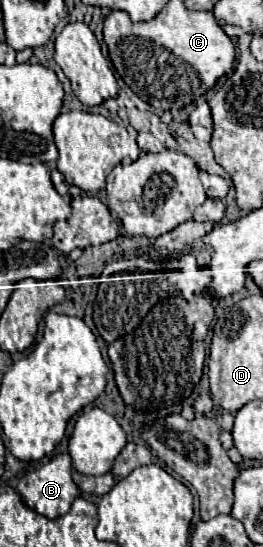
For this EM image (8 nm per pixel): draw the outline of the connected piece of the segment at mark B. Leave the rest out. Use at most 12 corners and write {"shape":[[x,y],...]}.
{"shape":[[70,454],[24,474],[18,492],[46,518],[64,516],[80,488]]}

